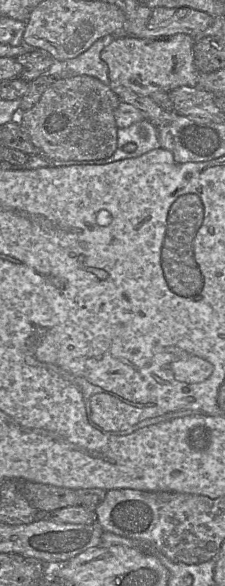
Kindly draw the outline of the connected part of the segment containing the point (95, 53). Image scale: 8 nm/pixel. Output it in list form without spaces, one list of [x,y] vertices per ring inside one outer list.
[[[105,36],[98,39],[92,46],[79,56],[61,61],[62,72],[53,77],[69,77],[74,75],[90,75],[99,79],[110,87],[111,80],[107,64],[101,59],[103,48],[114,39],[114,36]]]

